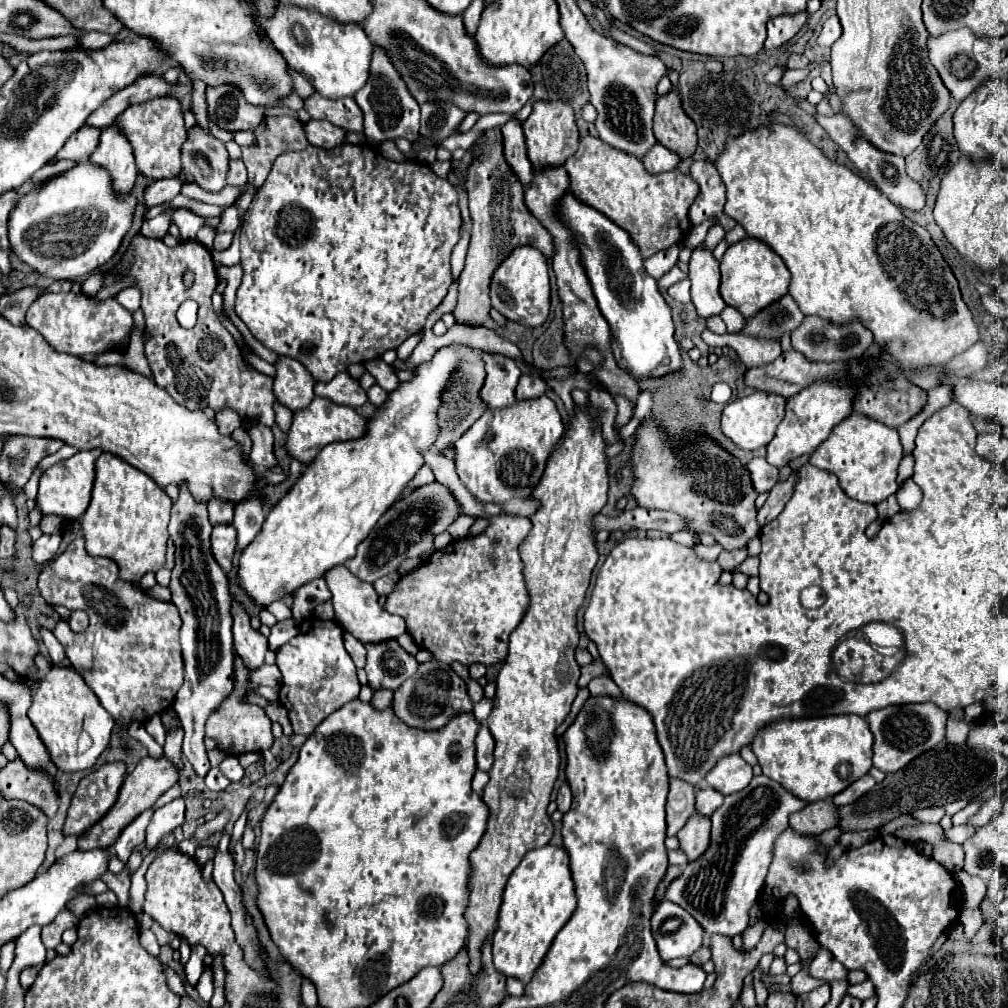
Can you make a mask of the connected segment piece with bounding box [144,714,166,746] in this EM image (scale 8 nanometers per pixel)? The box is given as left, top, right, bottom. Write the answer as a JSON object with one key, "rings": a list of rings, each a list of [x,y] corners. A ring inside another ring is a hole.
{"rings":[[[155,714],[154,716],[152,716],[150,720],[147,720],[145,722],[144,727],[146,731],[154,738],[154,740],[158,744],[164,746],[166,739],[166,732],[161,723],[160,715]]]}

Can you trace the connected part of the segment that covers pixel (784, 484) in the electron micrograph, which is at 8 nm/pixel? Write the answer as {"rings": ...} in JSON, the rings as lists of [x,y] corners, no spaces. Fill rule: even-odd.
{"rings":[[[792,470],[792,474],[790,474],[786,480],[778,482],[778,484],[770,490],[764,508],[758,510],[758,524],[760,524],[760,526],[772,522],[772,520],[784,510],[786,502],[790,500],[790,496],[792,496],[792,492],[794,492],[794,484],[796,484],[796,482],[798,482],[798,470]]]}

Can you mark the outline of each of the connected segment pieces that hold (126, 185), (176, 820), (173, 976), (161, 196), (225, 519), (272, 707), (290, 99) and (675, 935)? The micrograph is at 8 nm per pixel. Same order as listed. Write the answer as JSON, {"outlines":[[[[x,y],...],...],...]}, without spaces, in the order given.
{"outlines":[[[[108,126],[100,132],[100,144],[92,152],[90,162],[110,170],[118,192],[126,194],[132,190],[138,174],[138,168],[134,166],[134,148],[130,148],[130,140],[126,140],[118,128]]],[[[176,798],[170,804],[156,810],[148,824],[148,830],[146,830],[146,848],[154,848],[156,842],[164,834],[172,832],[182,822],[184,822],[184,800],[182,798]]],[[[163,965],[163,968],[164,972],[166,972],[166,980],[168,980],[170,990],[174,990],[174,992],[180,994],[180,996],[185,996],[185,986],[183,981],[180,980],[180,976],[178,976],[178,974],[167,965]]],[[[168,178],[168,180],[158,180],[154,184],[150,184],[144,192],[144,204],[148,208],[156,206],[156,204],[162,204],[162,202],[168,202],[172,200],[174,196],[180,194],[180,188],[182,188],[182,180],[176,178]]],[[[214,498],[208,502],[208,514],[212,524],[230,524],[234,516],[234,504]]],[[[271,702],[265,712],[272,722],[278,722],[283,728],[285,736],[291,736],[294,732],[288,718],[288,711],[279,702]]],[[[295,92],[287,96],[285,99],[278,100],[276,107],[287,107],[294,111],[303,109],[303,99],[301,99]]],[[[674,902],[658,904],[650,924],[658,954],[664,962],[678,956],[690,958],[702,946],[702,926]]]]}

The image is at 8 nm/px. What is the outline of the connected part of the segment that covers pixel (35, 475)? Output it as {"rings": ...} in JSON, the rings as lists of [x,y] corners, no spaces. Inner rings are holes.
{"rings":[[[36,468],[28,480],[28,484],[24,486],[24,492],[26,492],[26,498],[34,500],[36,498],[36,492],[38,492],[38,482],[40,482],[40,476],[42,476],[42,470]]]}

